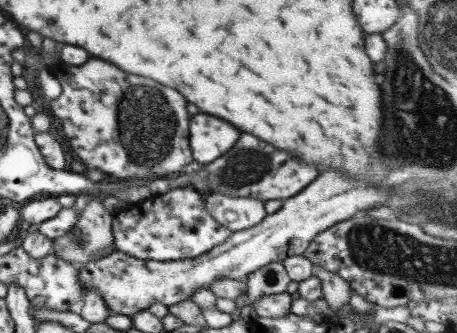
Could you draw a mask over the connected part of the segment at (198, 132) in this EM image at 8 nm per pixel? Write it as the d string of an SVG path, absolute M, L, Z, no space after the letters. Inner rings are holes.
M196 114L190 118L190 146L193 160L205 165L226 154L236 140L240 138L240 130L222 118Z

